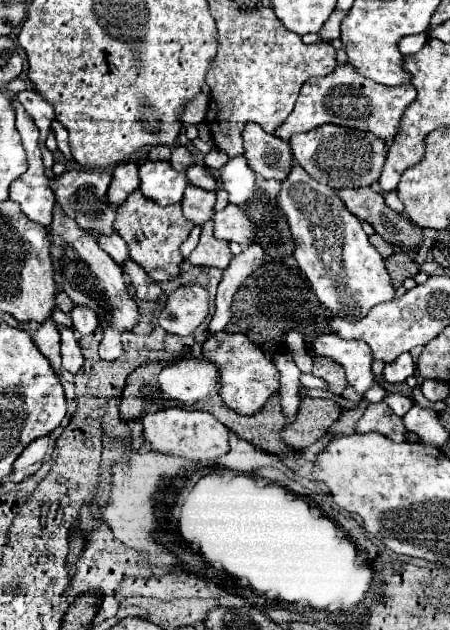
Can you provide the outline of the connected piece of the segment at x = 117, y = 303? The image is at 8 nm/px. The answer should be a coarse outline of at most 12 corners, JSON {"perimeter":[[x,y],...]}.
{"perimeter":[[53,209],[55,283],[99,315],[101,359],[139,321],[121,267]]}

